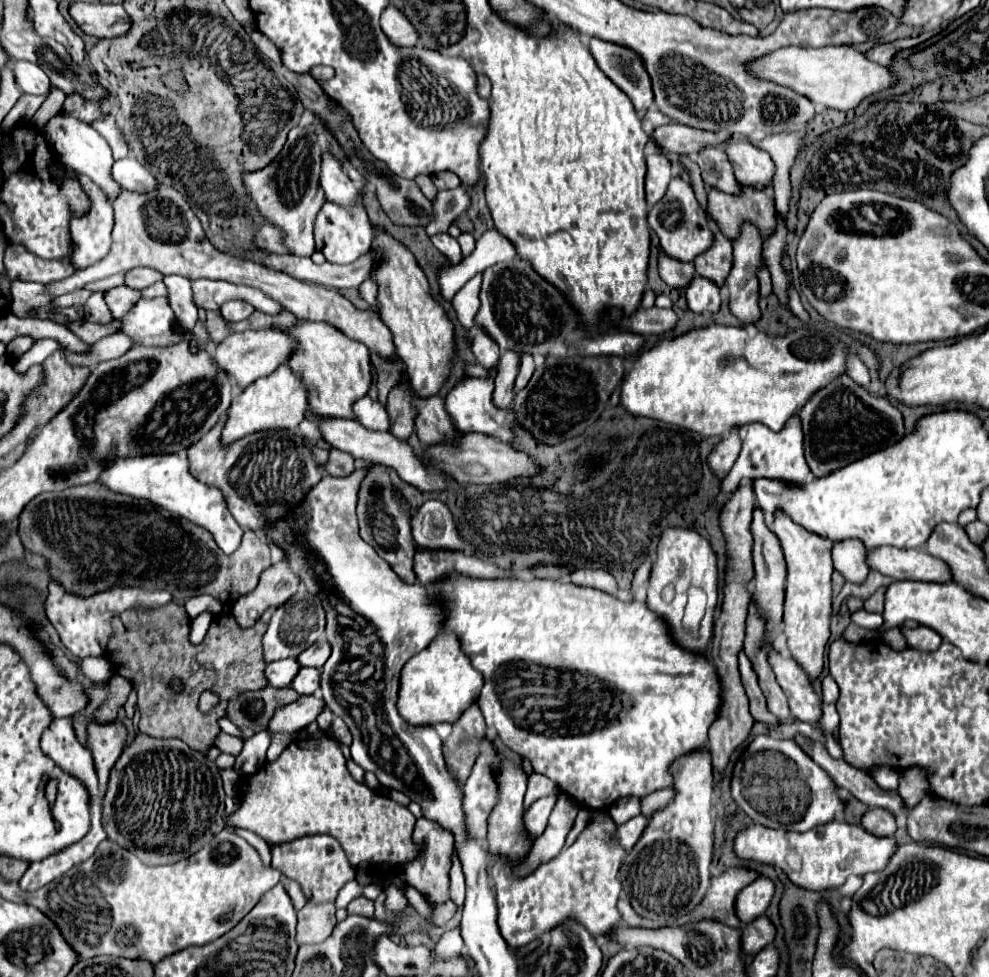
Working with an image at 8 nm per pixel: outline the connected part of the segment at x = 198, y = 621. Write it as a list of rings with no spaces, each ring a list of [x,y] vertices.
[[[201,612],[197,618],[191,621],[191,634],[189,639],[193,644],[200,644],[208,631],[209,624],[213,620],[211,612]]]

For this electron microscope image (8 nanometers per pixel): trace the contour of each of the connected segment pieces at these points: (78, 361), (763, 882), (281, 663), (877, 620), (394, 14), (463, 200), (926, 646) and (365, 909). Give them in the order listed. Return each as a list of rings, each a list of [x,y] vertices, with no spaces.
[[[117,332],[117,334],[105,336],[105,338],[101,338],[99,342],[95,342],[95,344],[91,346],[91,352],[89,352],[89,354],[75,354],[75,352],[71,352],[71,354],[69,354],[69,364],[93,368],[93,366],[97,366],[97,364],[103,362],[103,360],[121,356],[121,354],[123,354],[125,350],[129,350],[131,346],[133,346],[133,344],[131,344],[131,338],[125,336],[123,332]]]
[[[757,878],[749,886],[745,886],[745,890],[737,894],[737,904],[735,904],[735,912],[741,924],[749,924],[757,916],[761,916],[767,910],[773,892],[775,886],[769,878]]]
[[[287,658],[287,660],[277,660],[277,662],[269,662],[265,668],[265,678],[269,682],[269,686],[273,688],[285,688],[291,684],[293,676],[297,674],[301,666],[297,664],[295,658]]]
[[[859,610],[859,612],[851,614],[851,620],[853,620],[857,626],[865,628],[865,630],[877,630],[877,628],[881,626],[881,622],[883,622],[881,614],[869,614],[869,612],[865,612],[865,610]]]
[[[391,4],[381,14],[381,30],[385,32],[385,36],[389,38],[389,42],[393,42],[397,46],[413,46],[417,42],[417,30]]]
[[[459,186],[455,190],[437,192],[437,196],[433,200],[433,220],[425,226],[427,234],[433,236],[437,232],[445,232],[449,228],[449,224],[455,220],[455,216],[465,214],[467,206],[469,206],[469,196],[463,186]]]
[[[919,626],[915,630],[901,628],[901,632],[907,638],[907,646],[919,652],[933,652],[941,644],[941,636],[927,626]]]
[[[359,896],[359,898],[351,900],[349,906],[347,906],[347,914],[357,914],[357,916],[373,918],[373,900],[367,900],[365,896]]]

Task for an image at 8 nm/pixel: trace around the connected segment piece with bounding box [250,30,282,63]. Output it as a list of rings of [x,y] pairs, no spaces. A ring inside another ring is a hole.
[[[256,30],[250,35],[250,39],[258,52],[267,56],[275,63],[281,63],[281,54],[277,47],[264,34]]]

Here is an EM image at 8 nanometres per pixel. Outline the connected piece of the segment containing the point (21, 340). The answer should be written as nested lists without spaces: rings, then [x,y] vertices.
[[[17,336],[15,340],[11,340],[11,342],[7,344],[7,356],[17,358],[19,354],[27,352],[27,350],[31,348],[31,344],[33,344],[33,338],[31,338],[31,336]]]

